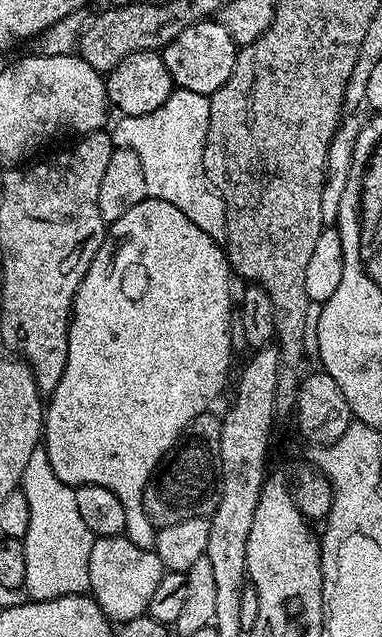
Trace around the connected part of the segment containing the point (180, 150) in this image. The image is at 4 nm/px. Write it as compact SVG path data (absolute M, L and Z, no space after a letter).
M176 88L170 98L150 114L141 116L121 115L114 131L116 148L128 148L142 162L142 174L146 178L148 196L166 200L181 210L200 208L194 215L200 225L214 241L227 237L226 206L222 194L211 187L204 169L204 143L206 130L210 126L210 102L208 97Z

